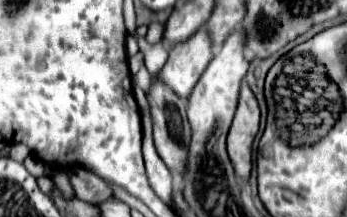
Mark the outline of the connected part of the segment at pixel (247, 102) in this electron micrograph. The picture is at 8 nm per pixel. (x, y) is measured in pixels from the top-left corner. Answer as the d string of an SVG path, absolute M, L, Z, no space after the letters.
M243 83L237 113L227 137L227 151L235 167L235 173L241 181L247 181L251 173L251 145L257 131L259 131L259 105L249 85Z

